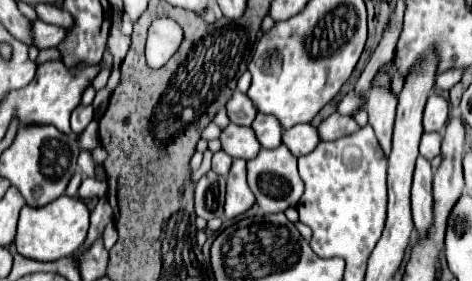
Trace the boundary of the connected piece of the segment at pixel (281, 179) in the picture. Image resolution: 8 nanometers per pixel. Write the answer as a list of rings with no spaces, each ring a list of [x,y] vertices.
[[[279,145],[277,149],[261,149],[255,159],[247,161],[247,181],[257,199],[257,205],[265,213],[295,207],[303,195],[303,181],[297,173],[297,157],[293,157],[283,145]]]

